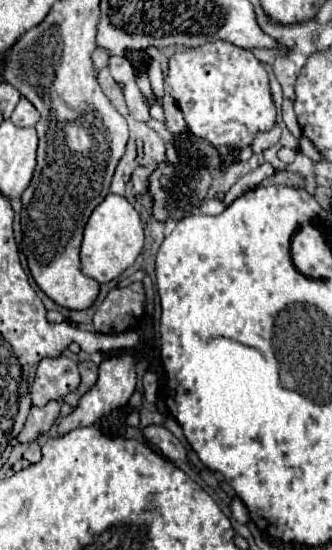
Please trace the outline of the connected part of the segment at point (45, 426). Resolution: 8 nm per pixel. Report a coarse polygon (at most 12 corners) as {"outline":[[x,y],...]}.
{"outline":[[60,404],[32,406],[18,442],[34,442],[60,416]]}

